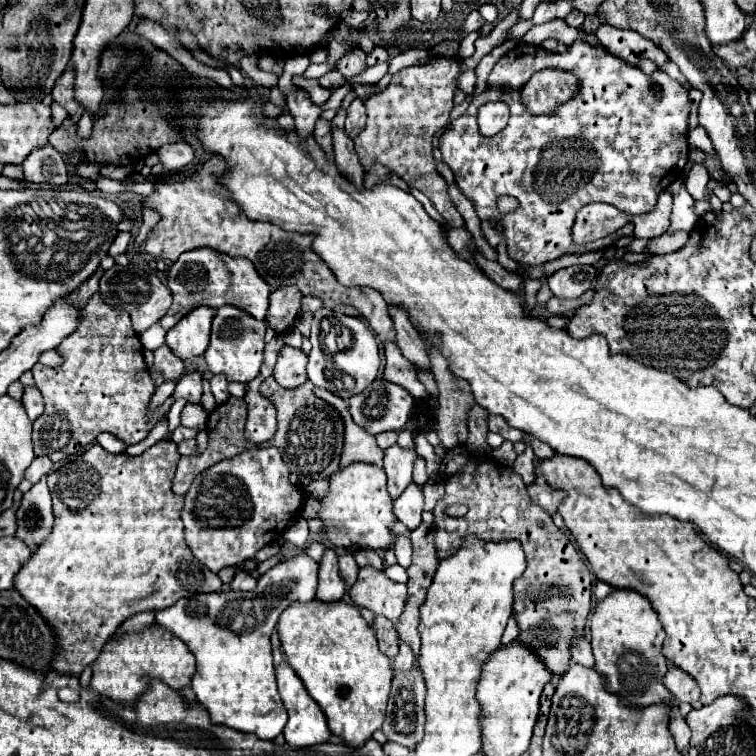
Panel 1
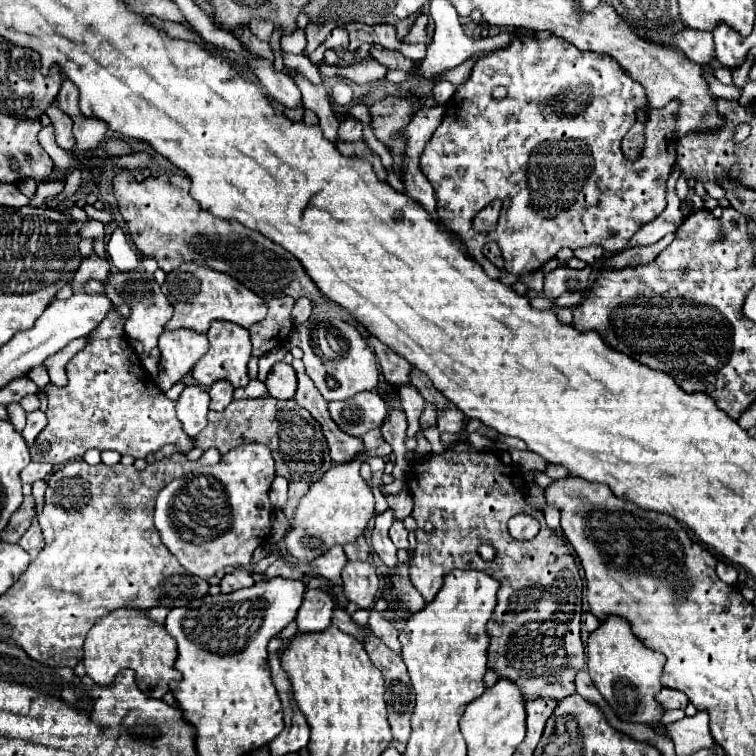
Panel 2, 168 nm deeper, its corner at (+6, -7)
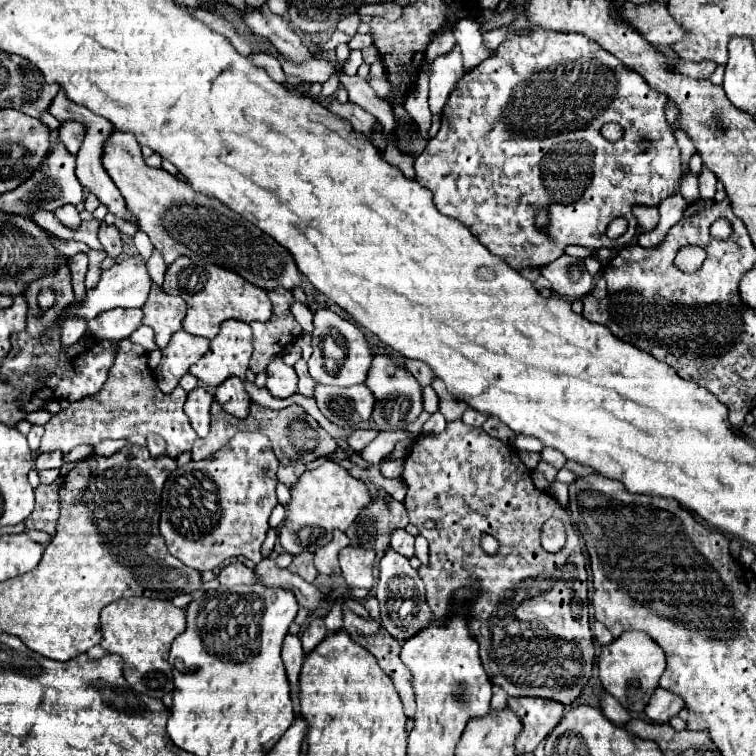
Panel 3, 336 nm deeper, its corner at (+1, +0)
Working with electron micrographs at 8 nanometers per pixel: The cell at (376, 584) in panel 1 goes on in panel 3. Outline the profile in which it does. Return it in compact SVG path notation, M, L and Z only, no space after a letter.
M345 547L339 553L343 579L351 587L363 587L371 589L375 583L373 567L375 567L375 551L363 549L363 547Z

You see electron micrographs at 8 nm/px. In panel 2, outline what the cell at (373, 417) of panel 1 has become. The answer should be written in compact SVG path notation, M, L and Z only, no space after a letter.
M360 392L348 400L330 402L328 412L342 432L360 438L368 430L380 428L388 406L378 392Z

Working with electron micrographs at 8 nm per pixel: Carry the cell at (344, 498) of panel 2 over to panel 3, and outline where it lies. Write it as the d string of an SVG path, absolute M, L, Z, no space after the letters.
M325 461L321 467L313 471L305 471L299 479L299 485L291 489L291 501L287 509L287 521L283 521L279 529L279 543L291 555L299 555L301 551L317 551L327 545L329 533L333 529L347 531L351 523L359 517L359 511L371 503L373 495L361 479L355 479L347 469L343 469L335 461Z

